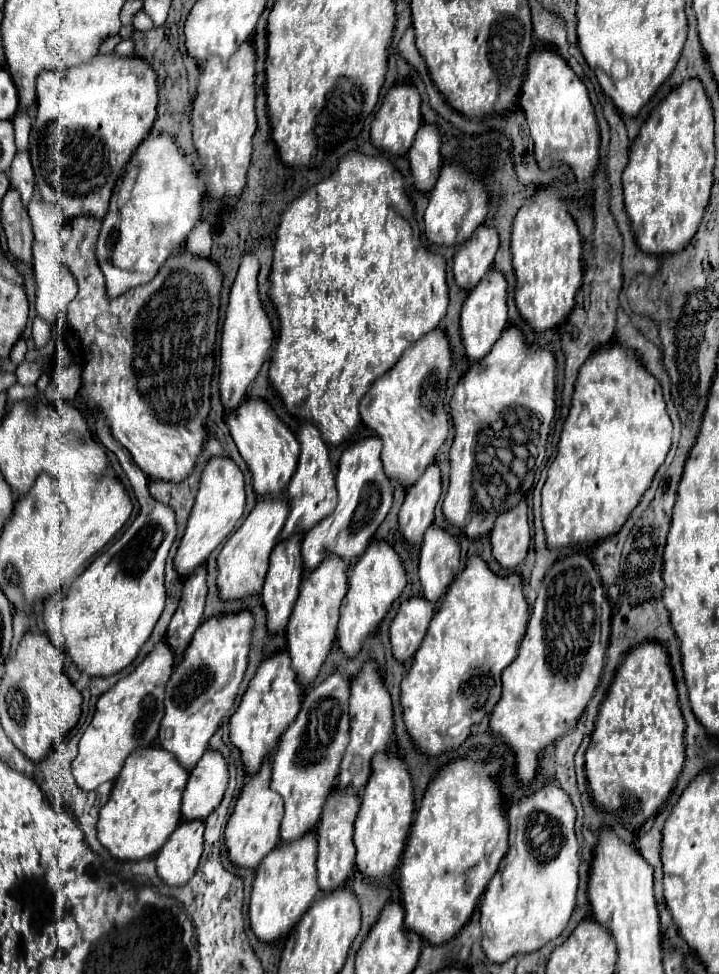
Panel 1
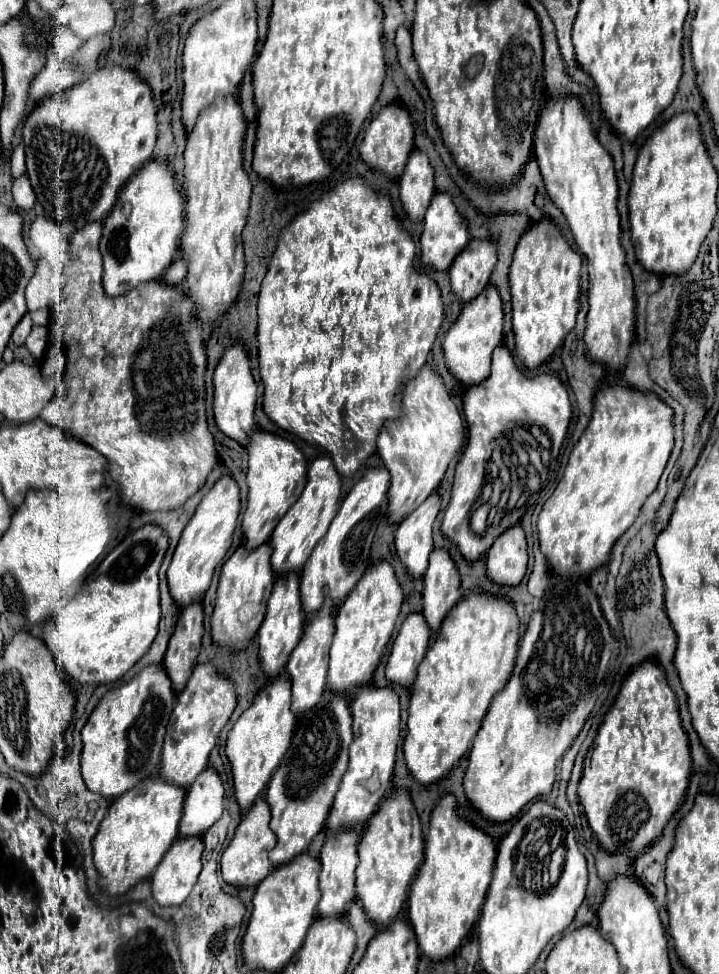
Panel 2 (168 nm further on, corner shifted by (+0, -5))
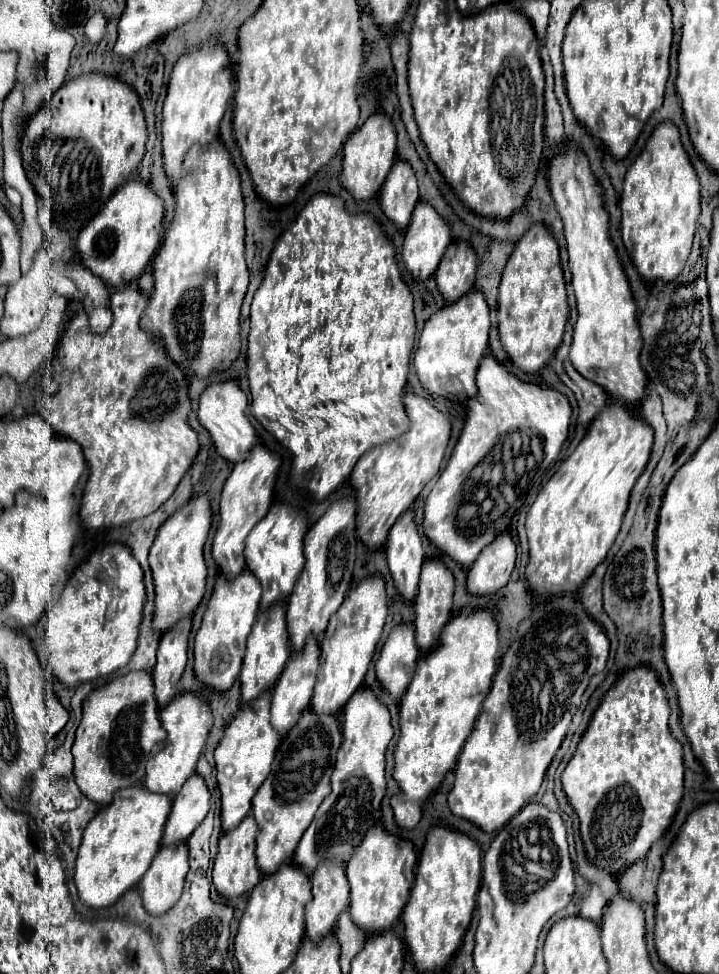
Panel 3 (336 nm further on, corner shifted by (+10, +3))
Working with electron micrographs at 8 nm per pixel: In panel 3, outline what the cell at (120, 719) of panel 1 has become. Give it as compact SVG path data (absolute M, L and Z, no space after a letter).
M129 671L127 675L95 689L83 701L83 719L73 743L73 775L77 787L91 801L107 805L117 789L143 781L147 755L163 735L159 703L155 699L155 687L149 671Z

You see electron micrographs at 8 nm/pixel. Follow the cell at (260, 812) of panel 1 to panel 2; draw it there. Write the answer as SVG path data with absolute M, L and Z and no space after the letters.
M259 797L255 801L255 805L243 815L233 841L229 843L229 847L225 849L223 857L221 857L221 875L229 885L235 887L257 887L273 869L271 861L269 861L269 851L275 847L277 839L275 833L269 827L269 805L263 797Z

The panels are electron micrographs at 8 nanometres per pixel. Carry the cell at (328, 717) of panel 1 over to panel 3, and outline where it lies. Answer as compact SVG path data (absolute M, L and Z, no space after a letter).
M305 709L293 731L283 737L271 773L253 797L253 815L261 831L255 855L263 873L277 871L281 863L289 863L293 859L301 835L309 827L321 801L329 795L329 779L339 747L341 729L337 717L317 715L313 709Z

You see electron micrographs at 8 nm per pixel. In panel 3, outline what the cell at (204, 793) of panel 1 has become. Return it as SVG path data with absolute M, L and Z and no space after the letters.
M191 775L181 787L179 795L173 797L173 809L165 825L163 845L187 841L195 827L209 813L211 793L201 775Z

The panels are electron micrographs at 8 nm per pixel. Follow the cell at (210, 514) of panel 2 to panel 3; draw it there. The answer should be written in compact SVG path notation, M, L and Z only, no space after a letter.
M207 495L193 497L187 505L177 509L163 525L149 551L149 565L155 583L155 631L167 631L177 619L191 615L205 595L207 565L203 559L203 547L207 543L213 523L213 509Z

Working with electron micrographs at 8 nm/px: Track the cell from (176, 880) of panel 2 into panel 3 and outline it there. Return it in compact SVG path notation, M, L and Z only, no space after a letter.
M163 845L151 867L139 883L143 905L151 915L163 915L181 897L185 875L189 871L187 845Z

